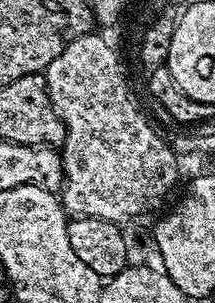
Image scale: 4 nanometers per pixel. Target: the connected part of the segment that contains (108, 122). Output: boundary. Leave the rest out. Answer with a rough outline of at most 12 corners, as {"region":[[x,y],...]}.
{"region":[[97,32],[48,64],[62,209],[154,210],[179,155]]}

